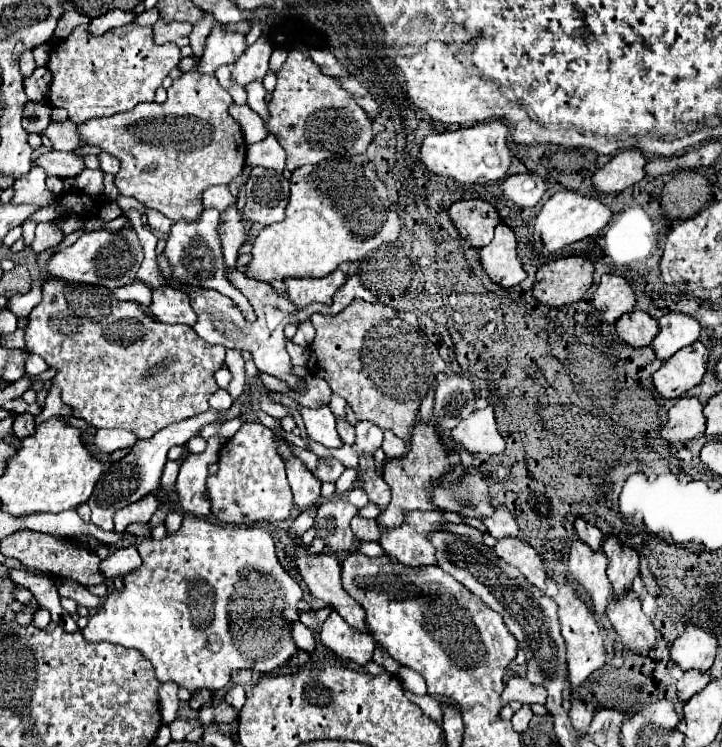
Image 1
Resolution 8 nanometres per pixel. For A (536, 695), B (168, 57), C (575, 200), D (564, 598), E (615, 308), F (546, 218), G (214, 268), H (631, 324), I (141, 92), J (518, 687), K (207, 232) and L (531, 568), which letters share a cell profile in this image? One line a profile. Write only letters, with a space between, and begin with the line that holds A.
A J
B I
C F
D
E
G K
H
L

